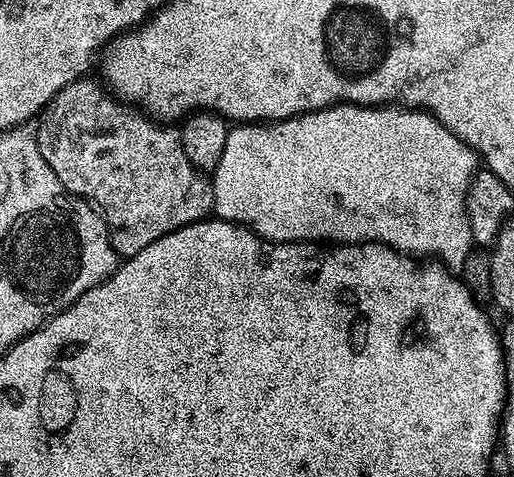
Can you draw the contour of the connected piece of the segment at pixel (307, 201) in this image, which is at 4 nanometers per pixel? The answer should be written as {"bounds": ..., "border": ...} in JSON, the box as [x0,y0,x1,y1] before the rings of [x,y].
{"bounds":[212,104,480,271],"border":[[[389,104],[329,105],[326,109],[289,117],[286,121],[235,124],[228,135],[228,143],[224,143],[224,155],[220,155],[220,163],[212,171],[214,213],[221,220],[230,221],[233,225],[243,225],[269,241],[312,241],[340,245],[361,245],[364,241],[378,241],[382,245],[391,245],[403,255],[415,259],[433,259],[451,271],[458,271],[469,259],[470,249],[475,248],[472,227],[468,223],[466,196],[479,168],[480,158],[474,149],[452,135],[452,131],[448,131],[448,127],[437,121],[432,113],[417,107],[391,107]]]}

